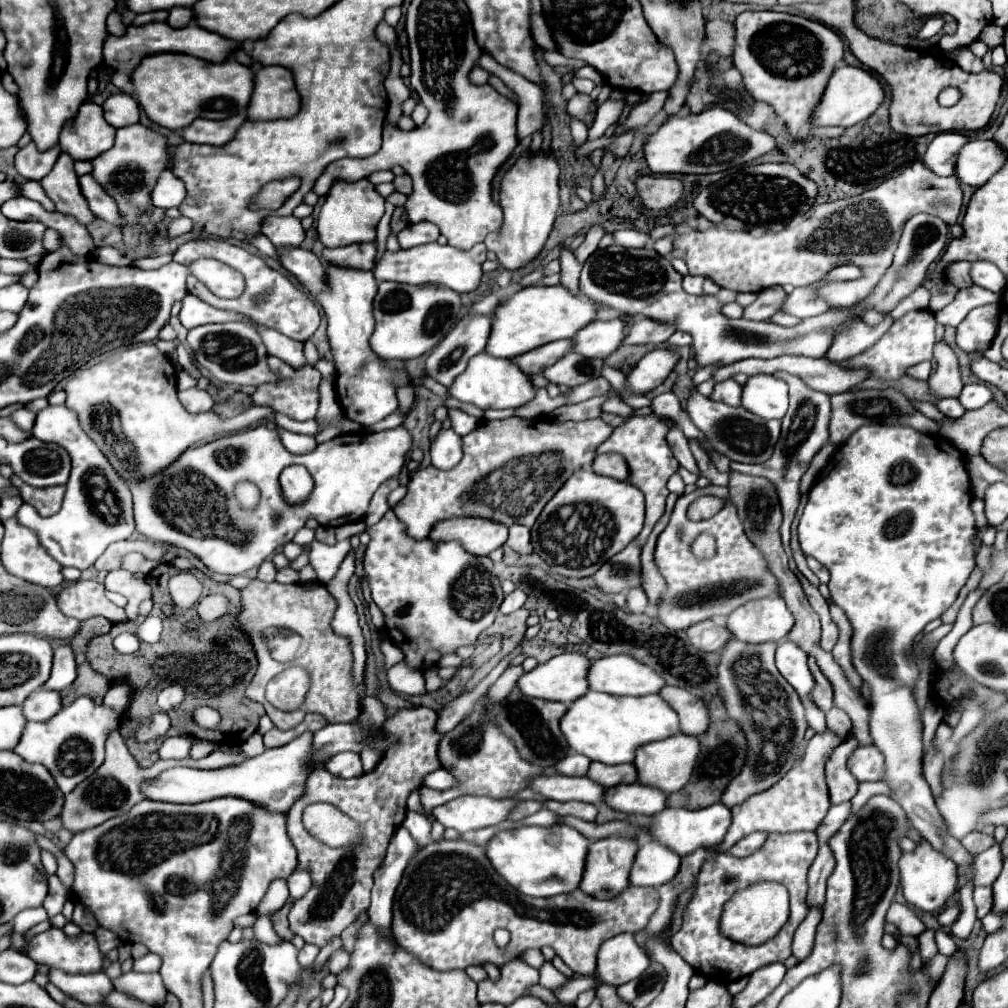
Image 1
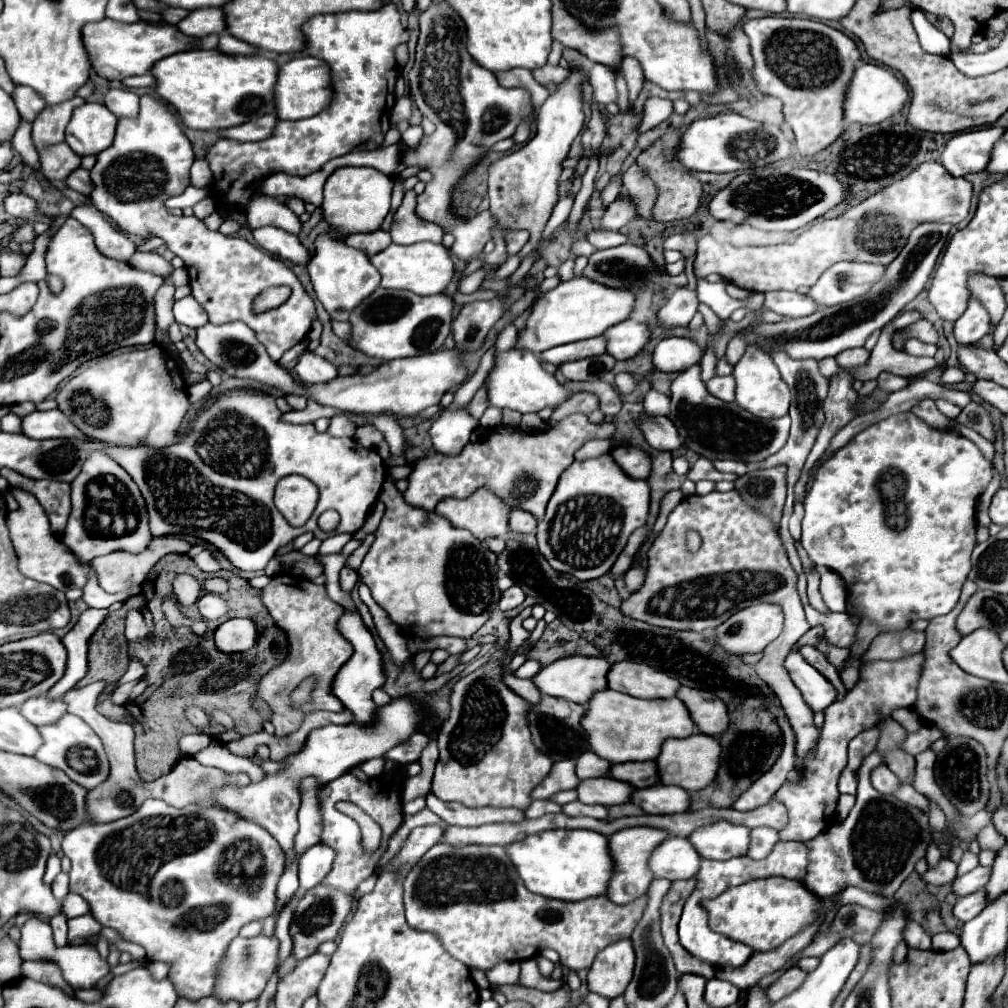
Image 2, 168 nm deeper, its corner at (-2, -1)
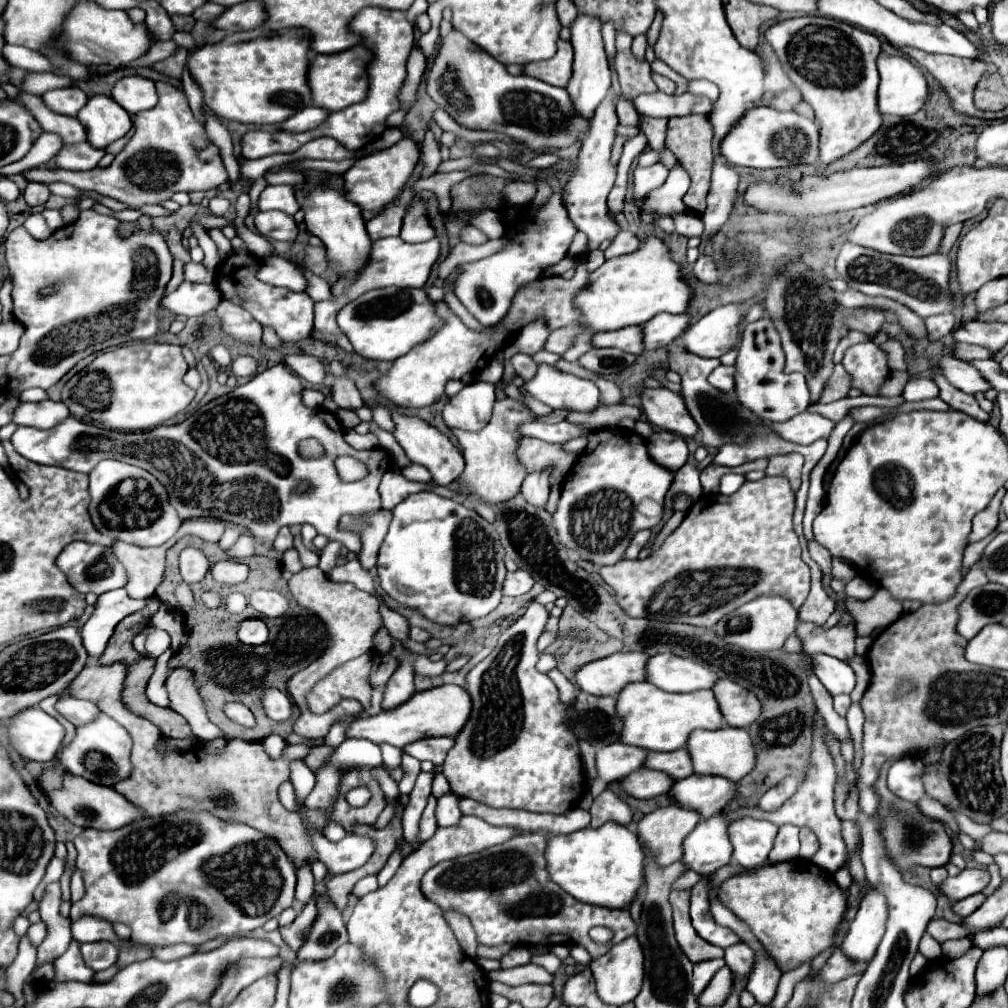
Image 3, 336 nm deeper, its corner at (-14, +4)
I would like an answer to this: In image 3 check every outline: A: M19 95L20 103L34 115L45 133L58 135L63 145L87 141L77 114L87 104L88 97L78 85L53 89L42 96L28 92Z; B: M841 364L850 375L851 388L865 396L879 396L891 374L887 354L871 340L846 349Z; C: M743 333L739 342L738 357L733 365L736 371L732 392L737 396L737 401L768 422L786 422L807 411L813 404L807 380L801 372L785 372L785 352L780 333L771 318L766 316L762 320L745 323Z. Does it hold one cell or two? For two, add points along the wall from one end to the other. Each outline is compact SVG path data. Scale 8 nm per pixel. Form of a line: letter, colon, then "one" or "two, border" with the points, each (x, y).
A: two, border (42, 96), (42, 100), (53, 111), (76, 117)
B: one
C: one

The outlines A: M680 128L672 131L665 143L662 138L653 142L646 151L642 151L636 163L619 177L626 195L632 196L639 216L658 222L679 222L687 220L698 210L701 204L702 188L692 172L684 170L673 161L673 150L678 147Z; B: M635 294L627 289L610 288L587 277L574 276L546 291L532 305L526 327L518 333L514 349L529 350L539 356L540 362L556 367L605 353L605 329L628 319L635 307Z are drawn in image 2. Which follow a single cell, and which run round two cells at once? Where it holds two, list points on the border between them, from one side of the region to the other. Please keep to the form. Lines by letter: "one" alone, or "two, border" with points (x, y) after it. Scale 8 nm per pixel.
A: two, border (634, 164), (655, 184), (656, 195), (650, 210), (653, 219)
B: two, border (602, 336), (599, 335), (558, 344), (555, 347), (542, 351), (538, 355)

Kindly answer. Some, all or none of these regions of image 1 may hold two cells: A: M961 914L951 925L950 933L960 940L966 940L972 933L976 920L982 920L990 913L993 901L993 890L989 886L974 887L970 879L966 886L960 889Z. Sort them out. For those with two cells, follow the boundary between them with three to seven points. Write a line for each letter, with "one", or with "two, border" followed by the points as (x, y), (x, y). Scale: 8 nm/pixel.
A: two, border (974, 887), (972, 889), (972, 900), (974, 914), (977, 919)

